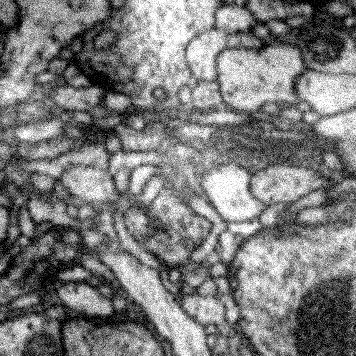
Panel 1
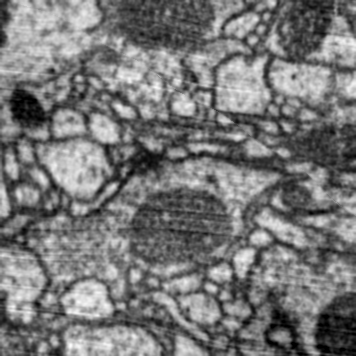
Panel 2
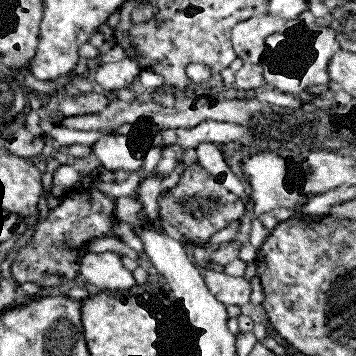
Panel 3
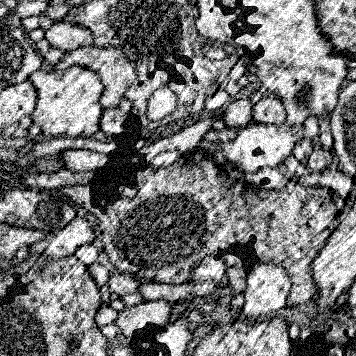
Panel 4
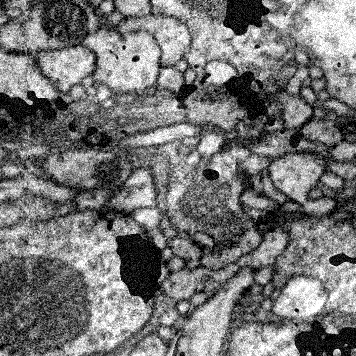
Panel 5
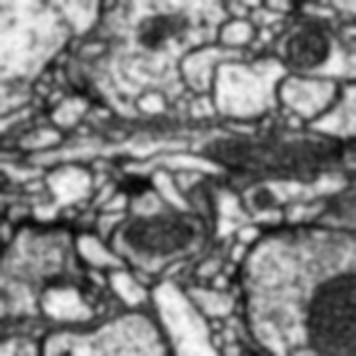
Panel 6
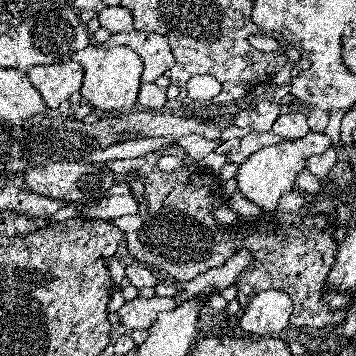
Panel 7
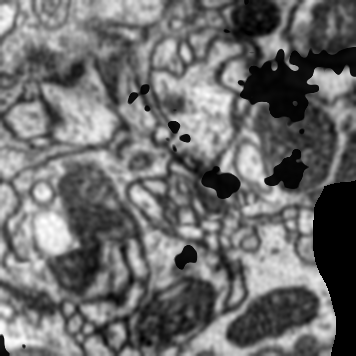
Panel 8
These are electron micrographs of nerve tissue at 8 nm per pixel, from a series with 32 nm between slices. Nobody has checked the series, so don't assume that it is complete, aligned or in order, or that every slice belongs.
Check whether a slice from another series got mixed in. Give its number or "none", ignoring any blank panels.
8

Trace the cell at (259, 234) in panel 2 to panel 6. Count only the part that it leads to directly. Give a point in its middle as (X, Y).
(249, 235)

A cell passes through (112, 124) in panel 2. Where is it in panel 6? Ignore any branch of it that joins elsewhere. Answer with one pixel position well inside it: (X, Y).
(70, 111)

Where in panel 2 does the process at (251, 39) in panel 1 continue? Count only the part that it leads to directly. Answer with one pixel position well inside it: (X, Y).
(208, 55)

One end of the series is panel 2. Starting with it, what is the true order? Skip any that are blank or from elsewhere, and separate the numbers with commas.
2, 4, 7, 5, 6, 3, 1

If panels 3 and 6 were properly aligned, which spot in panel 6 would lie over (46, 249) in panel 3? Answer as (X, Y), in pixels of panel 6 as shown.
(5, 287)

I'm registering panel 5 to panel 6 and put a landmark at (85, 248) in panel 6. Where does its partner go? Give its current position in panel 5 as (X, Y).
(280, 243)

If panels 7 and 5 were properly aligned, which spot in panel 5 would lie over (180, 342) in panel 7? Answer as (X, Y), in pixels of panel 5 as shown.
(216, 333)

